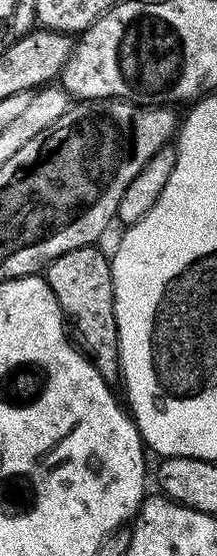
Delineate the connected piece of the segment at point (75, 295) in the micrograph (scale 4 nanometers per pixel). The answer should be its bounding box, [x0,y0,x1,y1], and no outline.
[43,245,121,385]

